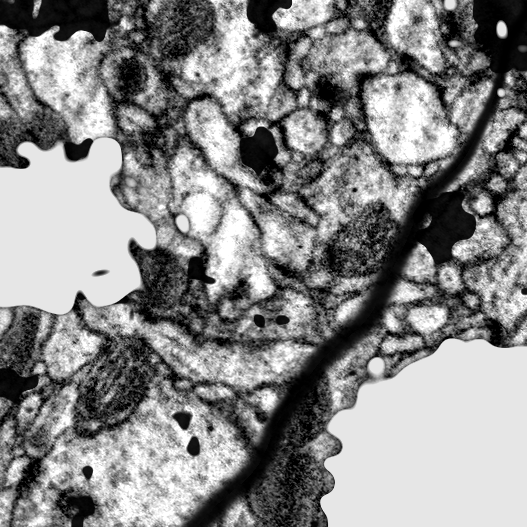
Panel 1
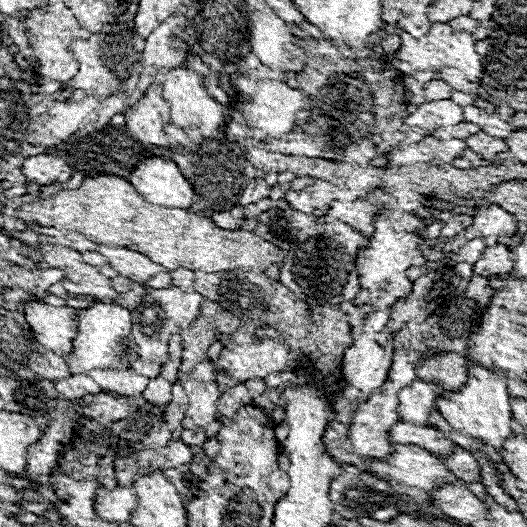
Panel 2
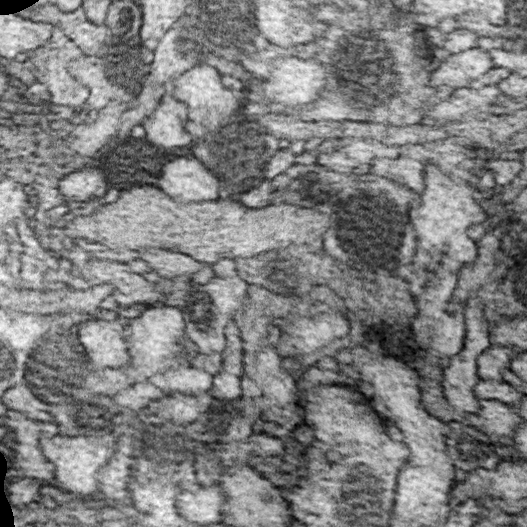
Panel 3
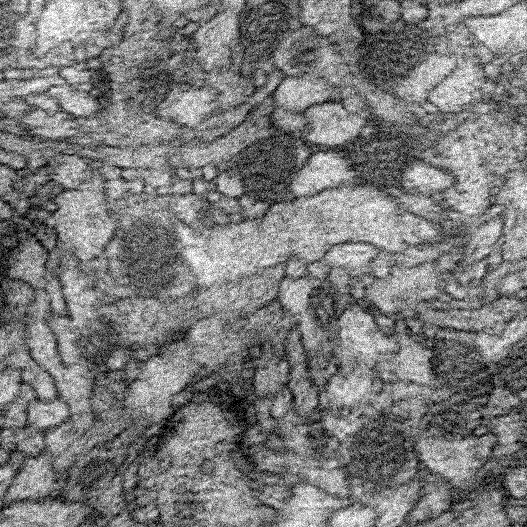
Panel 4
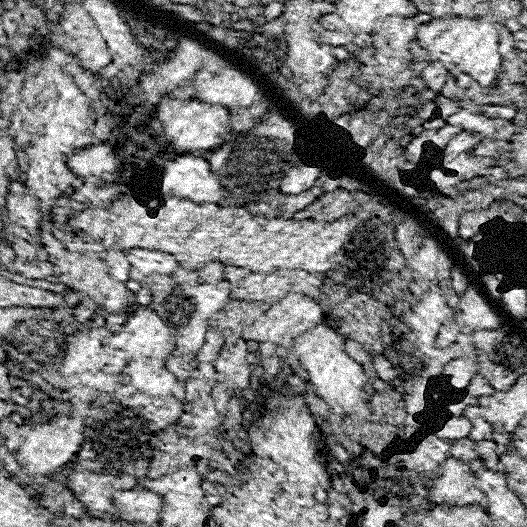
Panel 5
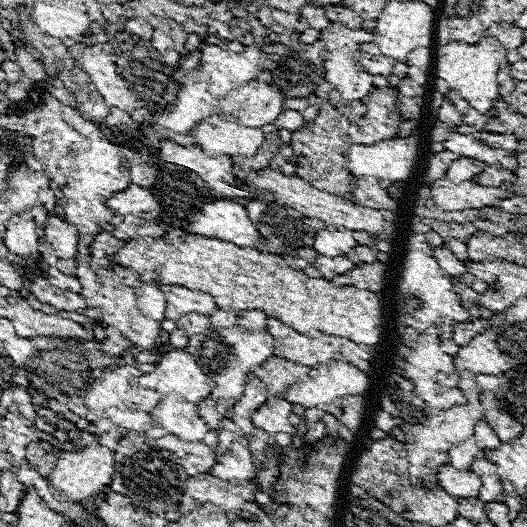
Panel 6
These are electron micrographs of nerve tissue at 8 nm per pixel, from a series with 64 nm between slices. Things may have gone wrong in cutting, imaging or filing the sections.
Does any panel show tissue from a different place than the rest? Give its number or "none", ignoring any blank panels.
1

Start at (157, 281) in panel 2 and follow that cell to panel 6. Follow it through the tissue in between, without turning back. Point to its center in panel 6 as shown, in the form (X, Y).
(221, 319)

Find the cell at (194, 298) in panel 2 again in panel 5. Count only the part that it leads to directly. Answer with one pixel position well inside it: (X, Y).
(188, 308)

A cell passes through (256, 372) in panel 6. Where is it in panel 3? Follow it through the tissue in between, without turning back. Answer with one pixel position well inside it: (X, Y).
(262, 306)

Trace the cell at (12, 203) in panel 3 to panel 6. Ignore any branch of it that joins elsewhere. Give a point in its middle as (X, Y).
(23, 185)

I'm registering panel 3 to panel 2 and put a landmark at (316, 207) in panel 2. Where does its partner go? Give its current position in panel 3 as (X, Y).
(355, 166)

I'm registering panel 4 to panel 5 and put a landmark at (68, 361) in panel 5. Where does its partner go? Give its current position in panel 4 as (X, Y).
(430, 375)

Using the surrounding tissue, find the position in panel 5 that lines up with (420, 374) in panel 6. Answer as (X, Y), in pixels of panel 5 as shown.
(423, 326)

